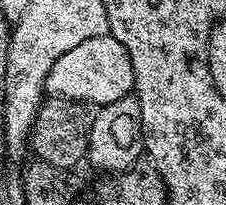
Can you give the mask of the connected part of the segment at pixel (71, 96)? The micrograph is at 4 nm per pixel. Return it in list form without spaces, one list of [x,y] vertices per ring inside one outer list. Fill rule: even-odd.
[[[110,33],[81,40],[77,48],[69,48],[69,52],[65,52],[65,56],[61,56],[53,64],[46,84],[46,89],[50,93],[52,90],[55,93],[52,95],[60,99],[69,102],[90,102],[96,108],[128,97],[134,88],[135,77],[129,52],[125,52],[121,40],[112,38]]]

